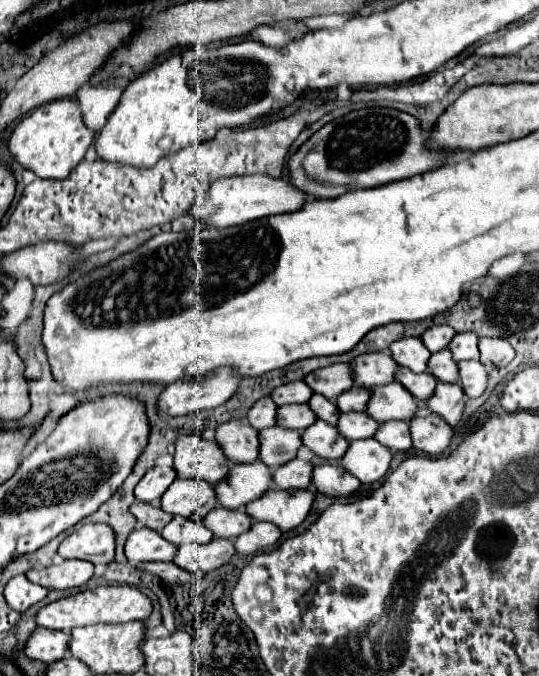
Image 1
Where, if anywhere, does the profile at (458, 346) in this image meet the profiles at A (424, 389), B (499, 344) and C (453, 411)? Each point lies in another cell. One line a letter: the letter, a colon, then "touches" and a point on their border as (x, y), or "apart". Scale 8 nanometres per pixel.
A: apart
B: touches (478, 348)
C: apart

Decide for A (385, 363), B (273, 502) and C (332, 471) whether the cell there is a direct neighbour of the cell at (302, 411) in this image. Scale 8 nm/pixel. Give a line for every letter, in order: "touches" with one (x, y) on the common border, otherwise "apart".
A: apart
B: apart
C: apart

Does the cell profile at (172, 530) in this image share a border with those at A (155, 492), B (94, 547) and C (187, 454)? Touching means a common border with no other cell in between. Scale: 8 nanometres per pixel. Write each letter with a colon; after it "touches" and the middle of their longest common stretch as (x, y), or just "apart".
A: apart
B: apart
C: apart

